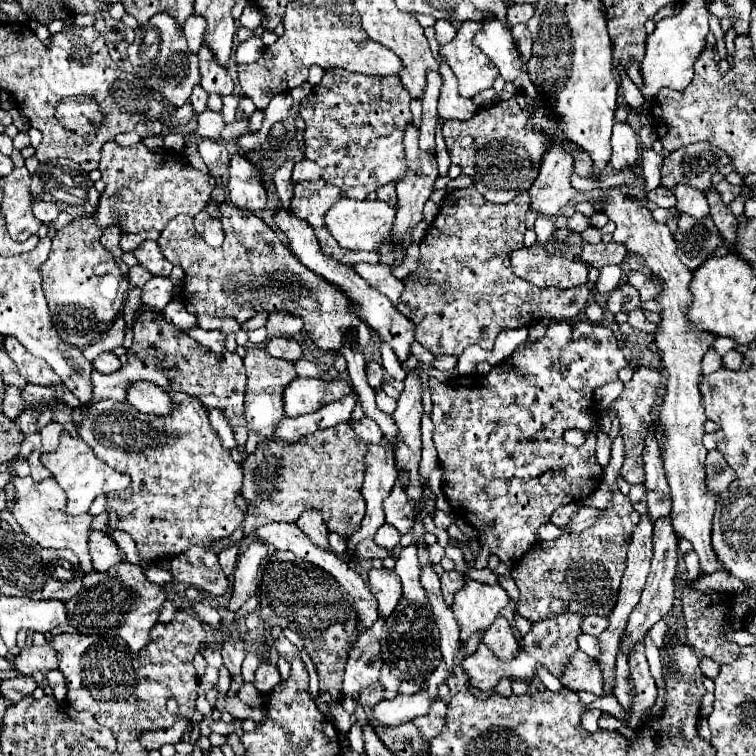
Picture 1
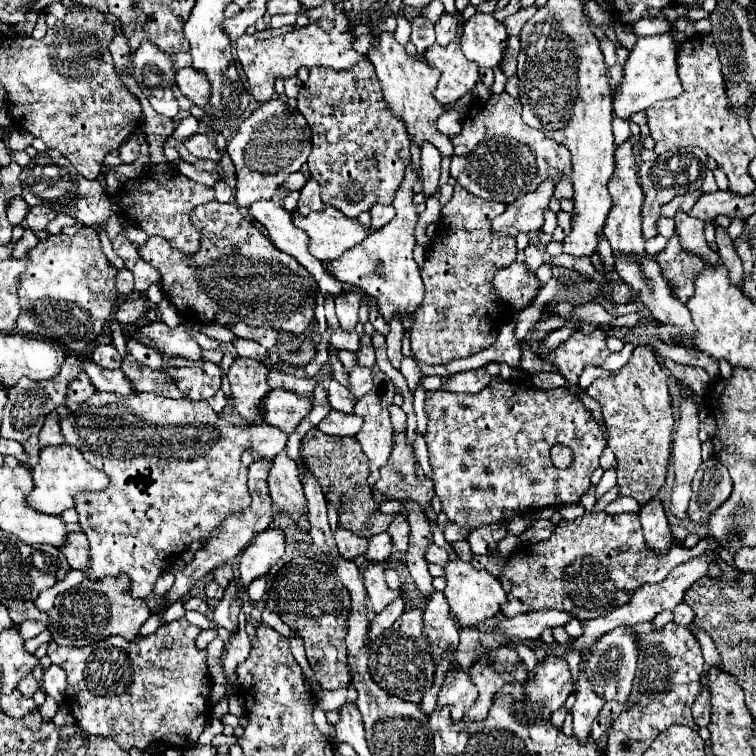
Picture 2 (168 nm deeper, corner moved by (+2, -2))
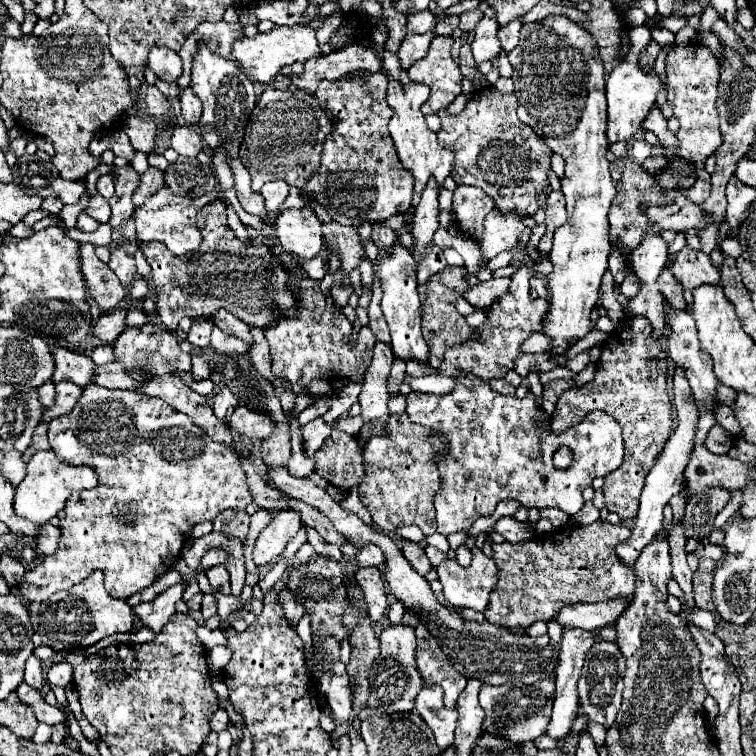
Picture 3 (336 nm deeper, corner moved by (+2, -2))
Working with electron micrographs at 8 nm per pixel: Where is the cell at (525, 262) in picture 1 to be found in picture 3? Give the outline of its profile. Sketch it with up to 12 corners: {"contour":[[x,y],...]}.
{"contour":[[492,278],[472,286],[464,298],[474,308],[488,308],[504,292],[510,278]]}

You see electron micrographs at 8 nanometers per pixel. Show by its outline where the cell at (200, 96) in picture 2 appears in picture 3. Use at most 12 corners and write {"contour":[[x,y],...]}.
{"contour":[[192,88],[180,96],[182,120],[198,124],[202,116],[202,104],[194,96]]}

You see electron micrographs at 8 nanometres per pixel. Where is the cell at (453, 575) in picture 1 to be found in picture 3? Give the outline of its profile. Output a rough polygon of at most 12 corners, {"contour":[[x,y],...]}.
{"contour":[[424,624],[416,626],[416,666],[444,706],[468,680],[452,668]]}

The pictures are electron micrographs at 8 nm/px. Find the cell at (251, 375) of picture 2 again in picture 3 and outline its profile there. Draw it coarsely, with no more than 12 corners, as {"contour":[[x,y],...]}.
{"contour":[[228,388],[214,394],[212,410],[224,420],[228,408],[238,406]]}

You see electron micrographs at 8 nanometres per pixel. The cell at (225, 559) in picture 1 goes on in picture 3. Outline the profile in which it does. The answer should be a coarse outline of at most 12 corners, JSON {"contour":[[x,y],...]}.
{"contour":[[224,566],[208,568],[206,576],[216,592],[230,594]]}

